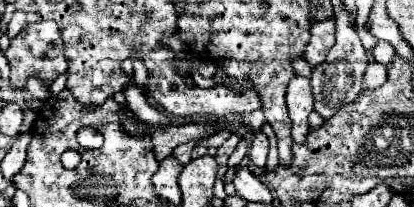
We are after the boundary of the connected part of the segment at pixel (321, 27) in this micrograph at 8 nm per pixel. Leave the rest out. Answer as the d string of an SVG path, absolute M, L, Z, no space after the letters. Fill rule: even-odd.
M330 19L316 21L312 25L312 37L306 45L306 53L302 55L304 59L308 59L310 65L318 65L326 59L330 47L334 45L334 31L336 31L336 23Z

